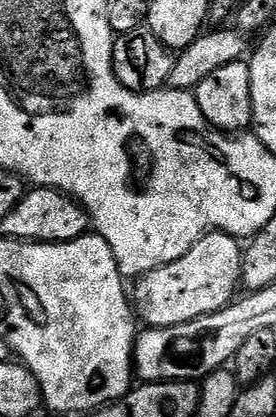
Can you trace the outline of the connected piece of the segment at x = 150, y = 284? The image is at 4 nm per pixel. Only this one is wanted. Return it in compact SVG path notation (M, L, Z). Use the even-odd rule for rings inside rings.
M212 230L205 234L180 260L172 260L172 264L164 264L152 272L142 275L132 286L132 305L137 317L146 321L147 327L159 326L168 328L176 324L188 324L188 320L196 320L200 316L208 316L212 312L220 312L234 301L242 286L242 256L244 246L231 234L223 230Z

